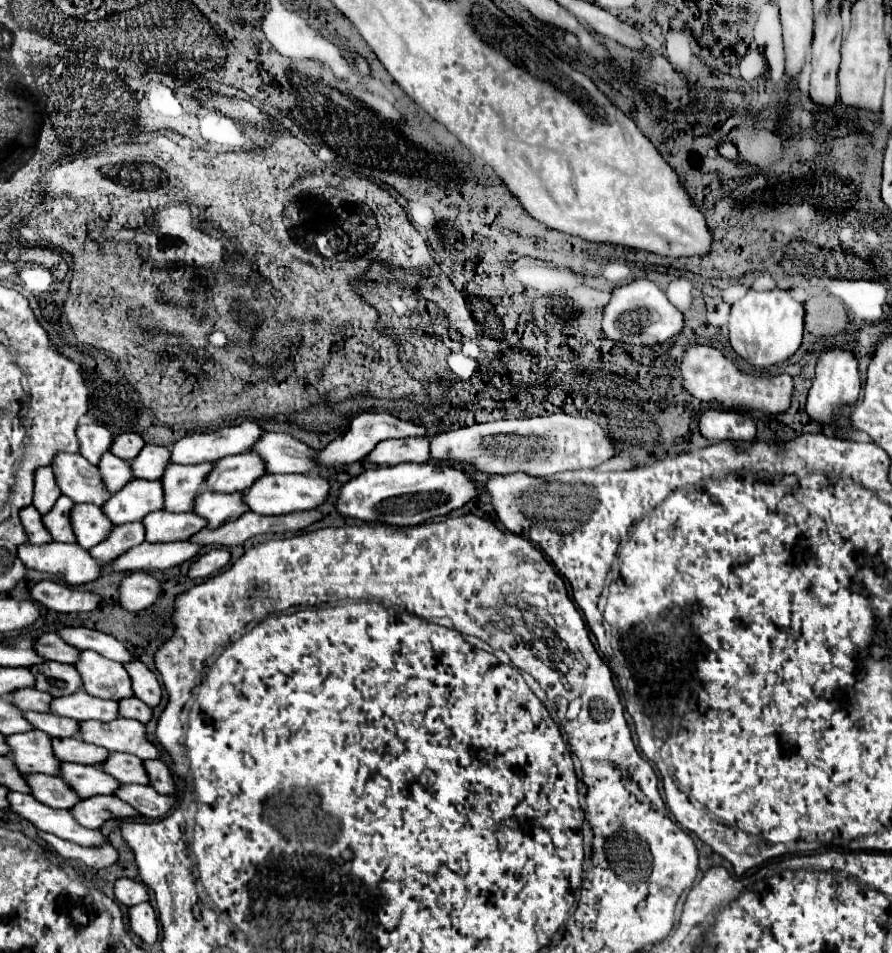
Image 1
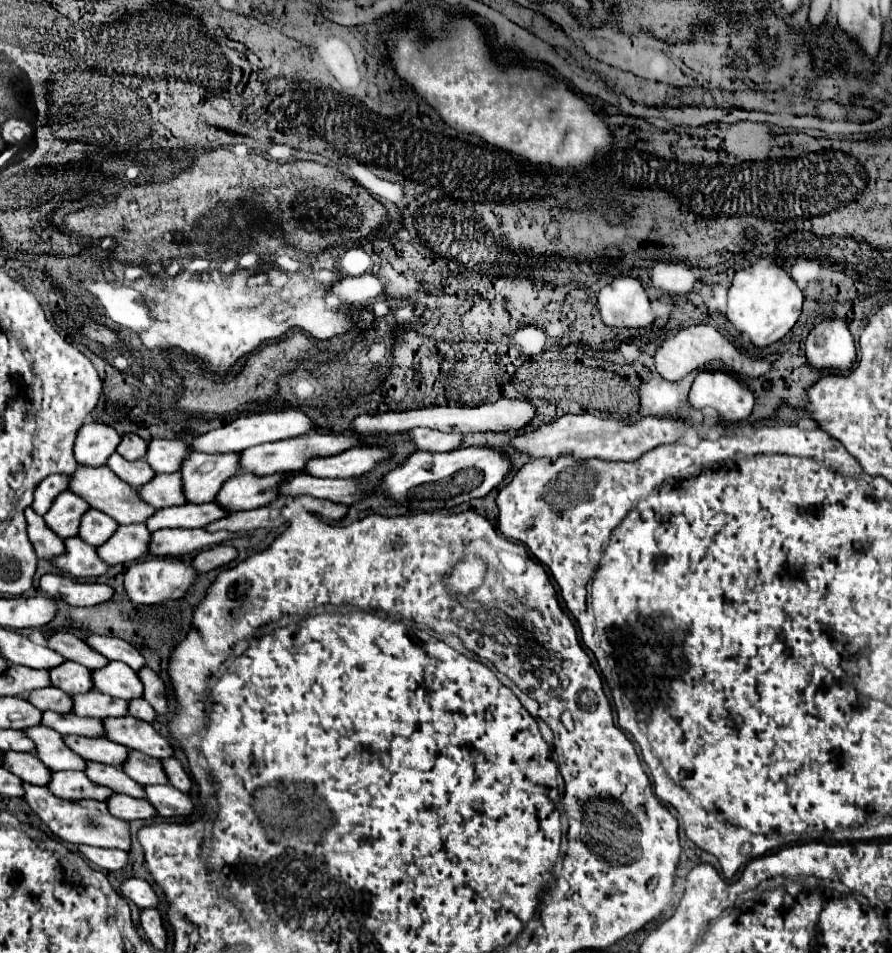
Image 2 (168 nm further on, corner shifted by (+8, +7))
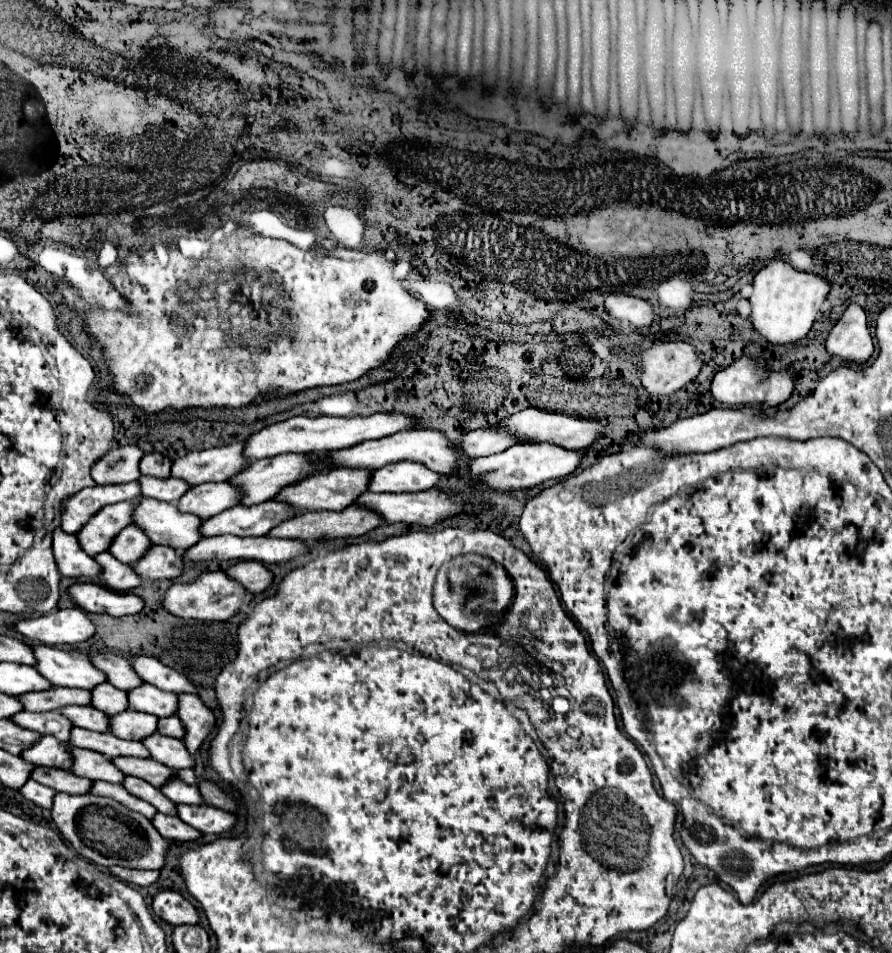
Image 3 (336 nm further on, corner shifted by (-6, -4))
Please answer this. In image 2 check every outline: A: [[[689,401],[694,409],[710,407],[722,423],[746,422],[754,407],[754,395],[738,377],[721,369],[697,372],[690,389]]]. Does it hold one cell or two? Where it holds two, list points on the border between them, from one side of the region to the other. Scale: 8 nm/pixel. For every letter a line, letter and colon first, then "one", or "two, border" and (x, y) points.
A: one

